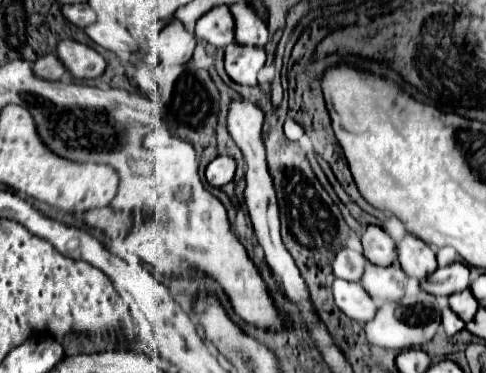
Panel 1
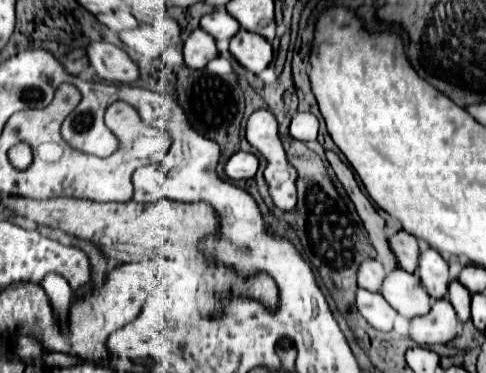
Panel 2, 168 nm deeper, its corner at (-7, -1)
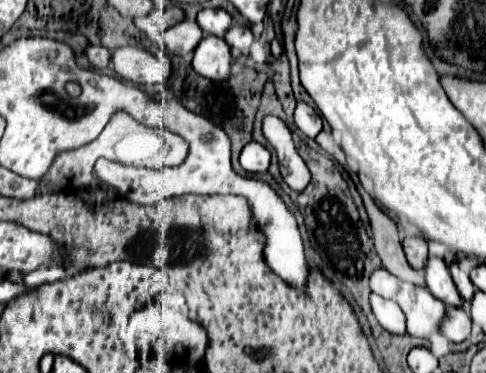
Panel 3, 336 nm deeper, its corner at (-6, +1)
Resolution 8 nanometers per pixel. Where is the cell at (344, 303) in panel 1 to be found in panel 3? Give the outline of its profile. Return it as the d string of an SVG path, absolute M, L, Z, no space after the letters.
M371 293L369 303L371 303L371 311L373 311L375 319L379 321L379 325L385 331L397 333L397 335L405 333L405 315L403 315L403 311L399 309L399 305L395 301L383 299L383 297Z

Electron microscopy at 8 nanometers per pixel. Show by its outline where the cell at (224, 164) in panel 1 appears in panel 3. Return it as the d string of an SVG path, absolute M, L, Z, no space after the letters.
M255 141L247 143L243 147L241 155L239 155L239 163L247 173L263 173L263 171L267 171L269 161L271 161L269 151L263 145L255 143Z

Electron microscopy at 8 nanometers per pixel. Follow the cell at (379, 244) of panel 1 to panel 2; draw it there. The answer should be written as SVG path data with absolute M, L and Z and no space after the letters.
M400 231L394 237L390 237L390 247L400 263L400 267L408 273L414 273L418 267L418 241L414 235Z

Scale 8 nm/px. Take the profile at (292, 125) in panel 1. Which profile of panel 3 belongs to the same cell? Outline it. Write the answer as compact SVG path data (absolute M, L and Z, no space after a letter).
M297 103L297 109L295 109L295 125L307 137L317 137L317 133L323 127L323 119L321 119L321 115L313 107L309 107L305 103Z

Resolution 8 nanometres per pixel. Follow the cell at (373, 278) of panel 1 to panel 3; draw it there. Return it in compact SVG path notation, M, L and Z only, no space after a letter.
M401 283L395 301L407 317L409 335L427 339L433 333L439 333L439 325L445 313L445 303L435 299L427 287Z

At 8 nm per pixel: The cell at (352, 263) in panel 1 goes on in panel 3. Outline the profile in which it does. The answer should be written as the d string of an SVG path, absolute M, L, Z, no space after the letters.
M379 267L371 273L371 279L369 279L369 285L371 285L371 291L385 297L385 299L393 299L395 297L395 289L399 289L399 279L395 275L391 275L387 269Z

